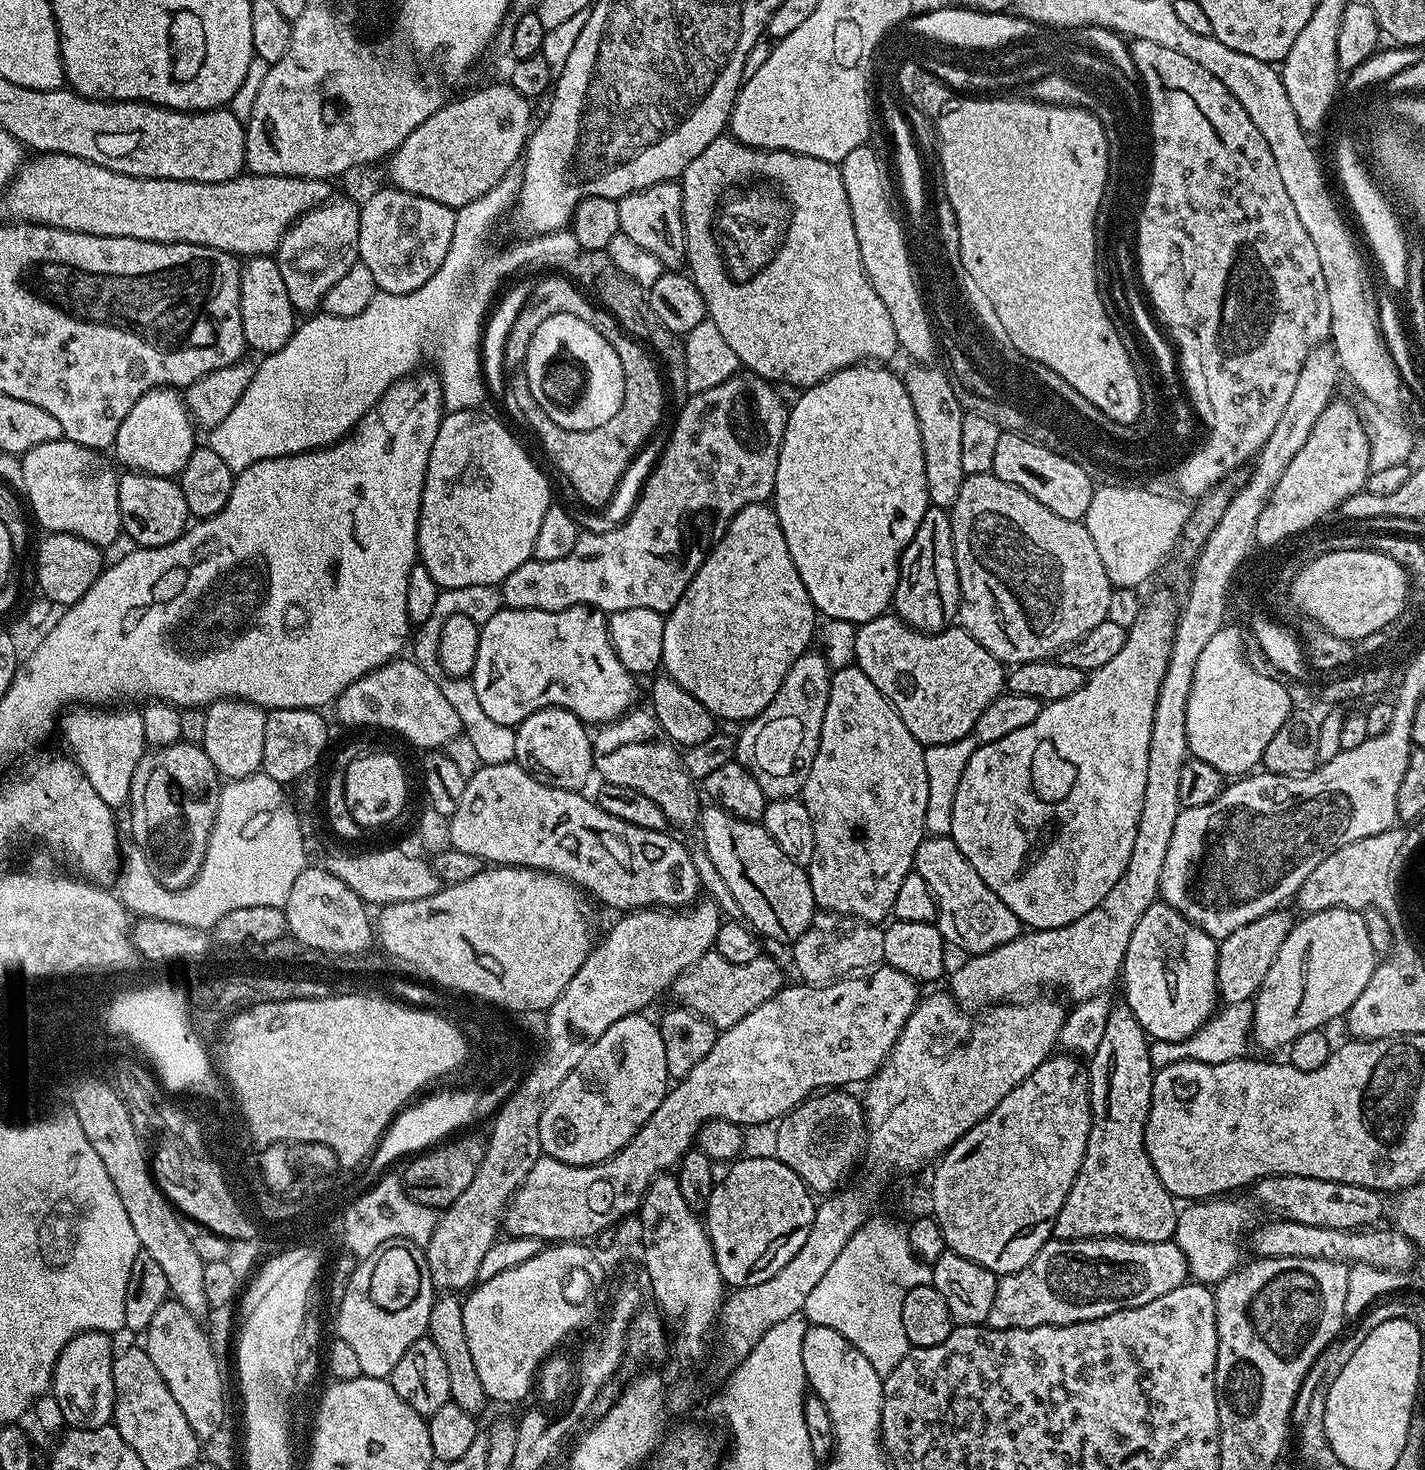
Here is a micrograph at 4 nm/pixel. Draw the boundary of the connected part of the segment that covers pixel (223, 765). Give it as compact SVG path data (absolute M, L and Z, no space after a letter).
M229 698L207 705L204 717L206 738L202 747L225 781L246 778L261 771L264 762L262 746L266 742L265 709L245 700Z

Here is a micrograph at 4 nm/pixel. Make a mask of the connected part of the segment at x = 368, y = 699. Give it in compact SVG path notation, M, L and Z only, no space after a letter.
M412 658L404 659L389 660L381 668L367 672L365 676L346 686L346 690L342 690L334 701L336 720L340 724L349 724L352 728L385 728L386 731L409 740L414 747L424 748L423 750L443 749L455 736L461 735L458 713L446 702L439 683L430 678Z

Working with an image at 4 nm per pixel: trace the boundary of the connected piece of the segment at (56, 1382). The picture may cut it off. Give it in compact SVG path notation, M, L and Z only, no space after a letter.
M79 1332L58 1354L50 1394L57 1400L68 1428L101 1428L112 1420L116 1405L112 1340L106 1332Z

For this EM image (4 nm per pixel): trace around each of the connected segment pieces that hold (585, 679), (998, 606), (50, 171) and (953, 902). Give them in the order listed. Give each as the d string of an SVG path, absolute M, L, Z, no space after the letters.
M585 604L566 610L518 610L504 606L480 630L478 658L471 674L478 702L494 722L515 726L543 708L570 710L585 725L603 726L620 719L636 700L637 677L618 662L608 633L608 616Z
M991 472L964 477L962 488L958 490L958 498L952 503L950 515L952 518L954 558L960 579L959 623L983 648L990 650L990 654L994 654L994 658L999 660L1001 664L1015 666L1055 657L1063 648L1068 648L1086 634L1090 634L1090 630L1094 630L1094 626L1098 626L1104 620L1109 619L1111 612L1108 611L1112 608L1114 589L1110 578L1106 578L1106 566L1102 566L1102 558L1098 558L1098 549L1094 547L1094 538L1090 538L1083 522L1062 518L1058 514L1054 514L1054 510L1042 506L1042 502L1038 502L1038 498L1026 494L1026 490L1022 490L1010 482L1002 482L1002 478L993 476Z
M45 152L37 155L36 160L25 159L21 163L20 169L16 172L15 178L3 189L5 217L16 222L27 222L30 224L45 224L51 228L61 228L71 232L81 232L82 234L94 234L95 236L113 236L114 238L138 238L139 240L153 240L163 244L197 244L198 246L210 246L218 250L226 250L240 258L251 258L254 256L272 256L286 230L290 225L296 223L300 217L306 215L310 210L314 210L320 204L327 204L330 199L328 187L329 181L315 180L314 178L302 178L301 176L254 176L251 174L241 174L226 182L217 184L203 184L193 180L159 180L158 178L138 178L137 176L127 176L118 174L106 166L98 166L86 162L77 156L62 154L61 152Z
M928 836L916 851L914 870L930 888L936 903L936 929L942 934L945 945L961 948L964 954L989 952L1021 935L1019 918L978 878L978 870L966 862L958 846L948 836Z

